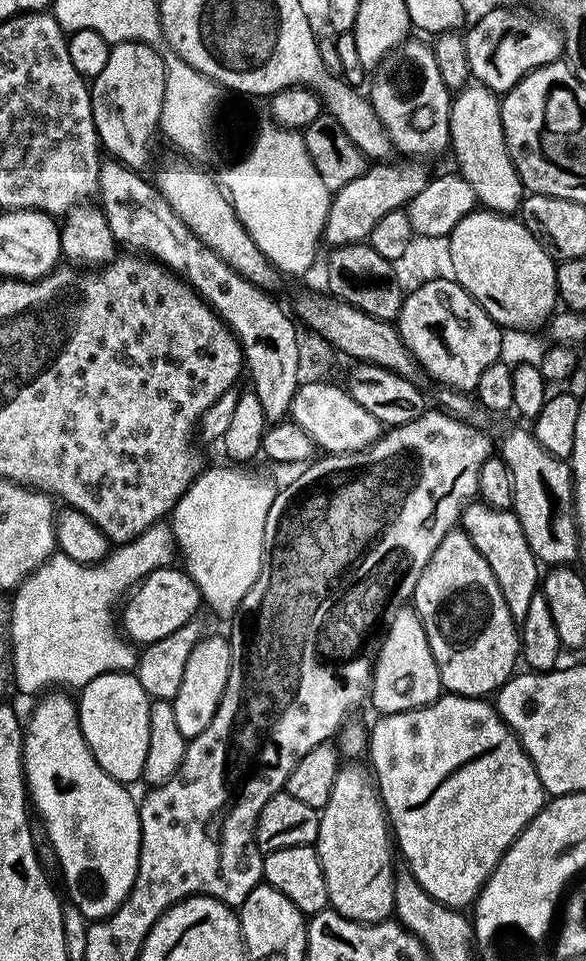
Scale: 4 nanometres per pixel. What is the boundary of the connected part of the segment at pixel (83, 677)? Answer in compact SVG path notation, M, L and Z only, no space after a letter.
M161 522L149 526L141 536L134 538L129 542L129 544L121 544L113 547L108 555L99 563L79 564L79 562L75 561L74 558L61 554L53 554L50 559L44 561L43 564L39 564L39 566L35 568L35 570L32 571L23 582L21 582L20 587L15 589L14 595L11 597L11 599L13 598L12 604L10 603L10 611L12 619L12 662L13 674L15 676L15 687L17 689L20 687L24 692L36 692L35 694L44 694L55 688L60 690L73 690L72 688L76 688L75 690L83 690L94 678L98 678L107 672L132 672L136 667L138 652L127 639L121 638L118 635L118 632L118 637L116 637L116 632L112 629L112 620L114 624L112 603L114 603L116 599L119 601L125 593L135 588L142 578L146 578L146 574L150 574L159 568L169 567L169 565L173 563L172 556L174 560L174 541L172 538L172 532L167 523Z

